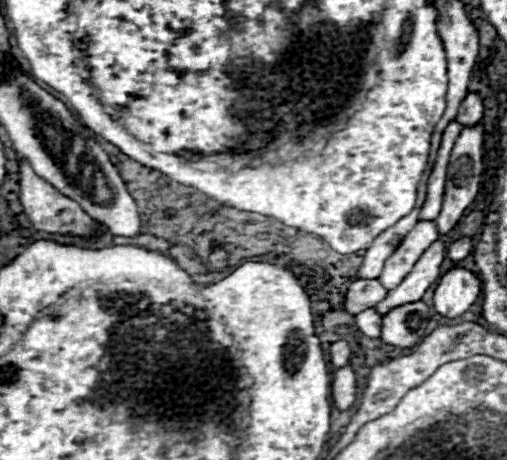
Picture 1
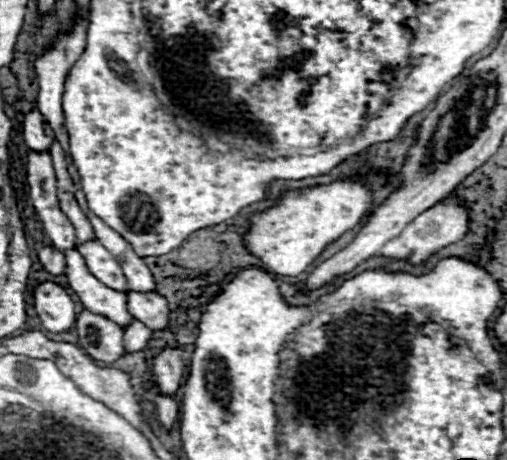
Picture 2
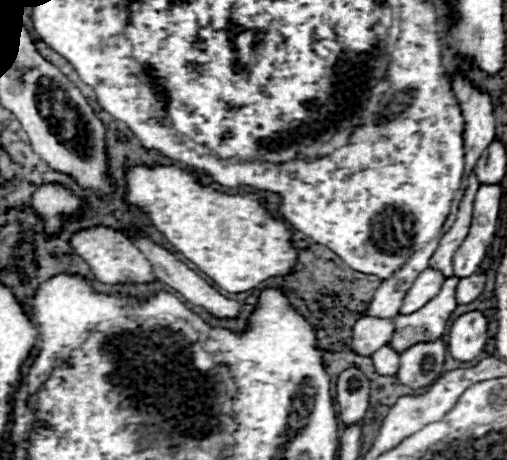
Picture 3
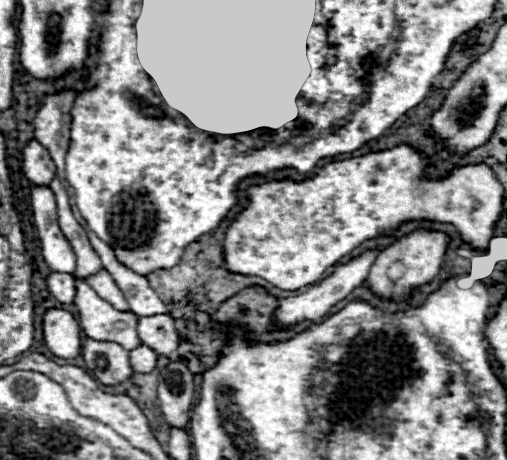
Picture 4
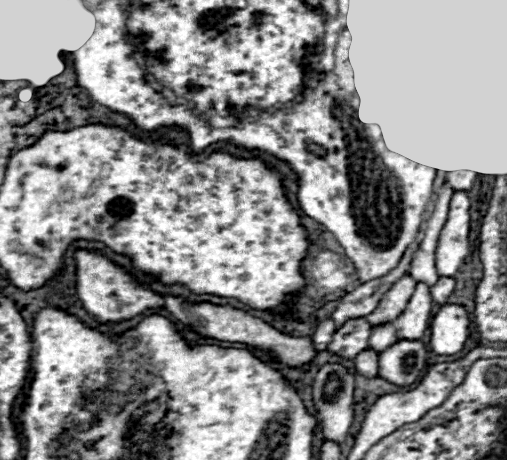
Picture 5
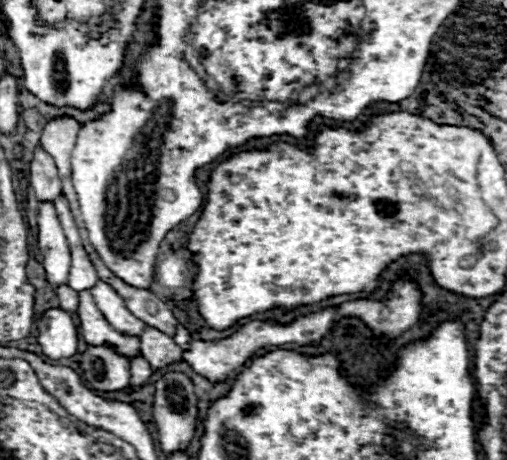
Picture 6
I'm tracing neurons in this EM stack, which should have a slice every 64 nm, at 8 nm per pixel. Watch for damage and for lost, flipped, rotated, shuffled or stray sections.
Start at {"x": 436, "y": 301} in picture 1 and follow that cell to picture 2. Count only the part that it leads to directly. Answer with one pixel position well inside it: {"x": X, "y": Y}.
{"x": 54, "y": 306}

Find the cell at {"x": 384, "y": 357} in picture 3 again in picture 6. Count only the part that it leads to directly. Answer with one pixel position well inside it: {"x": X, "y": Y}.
{"x": 141, "y": 371}

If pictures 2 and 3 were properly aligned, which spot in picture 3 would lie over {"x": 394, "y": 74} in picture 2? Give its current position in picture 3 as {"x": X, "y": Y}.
{"x": 139, "y": 83}

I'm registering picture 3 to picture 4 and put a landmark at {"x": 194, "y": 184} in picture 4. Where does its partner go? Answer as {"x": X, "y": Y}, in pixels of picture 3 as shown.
{"x": 334, "y": 192}

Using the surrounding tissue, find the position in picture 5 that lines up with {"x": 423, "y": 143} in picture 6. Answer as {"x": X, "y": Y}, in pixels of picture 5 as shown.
{"x": 83, "y": 143}

